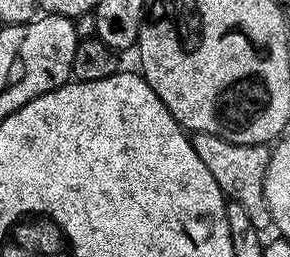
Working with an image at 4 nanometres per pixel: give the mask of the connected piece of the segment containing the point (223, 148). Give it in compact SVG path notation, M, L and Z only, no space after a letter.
M194 133L190 142L227 199L240 203L240 207L248 211L248 219L252 219L258 230L269 230L272 222L268 203L264 199L264 171L270 158L270 149L266 145L237 145L207 133Z

